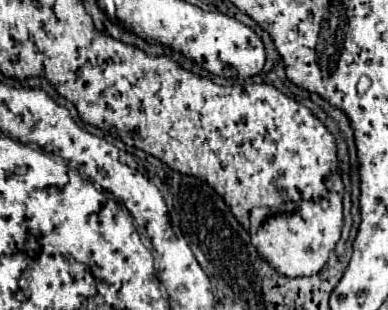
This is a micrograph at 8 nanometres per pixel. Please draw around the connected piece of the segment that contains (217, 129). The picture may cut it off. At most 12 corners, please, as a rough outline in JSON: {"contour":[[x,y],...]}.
{"contour":[[90,37],[106,133],[206,181],[280,275],[342,231],[334,137],[227,87]]}

